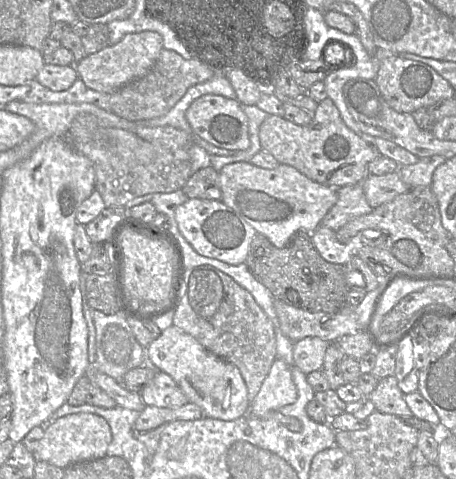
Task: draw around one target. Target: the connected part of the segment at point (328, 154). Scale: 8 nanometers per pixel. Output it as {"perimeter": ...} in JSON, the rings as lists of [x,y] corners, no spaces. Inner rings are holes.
{"perimeter":[[[329,97],[318,103],[308,125],[297,125],[283,116],[268,115],[260,124],[259,141],[261,150],[271,154],[280,164],[290,165],[312,181],[333,188],[361,183],[368,175],[367,165],[380,155],[372,144],[362,139],[345,125],[337,107]]]}

